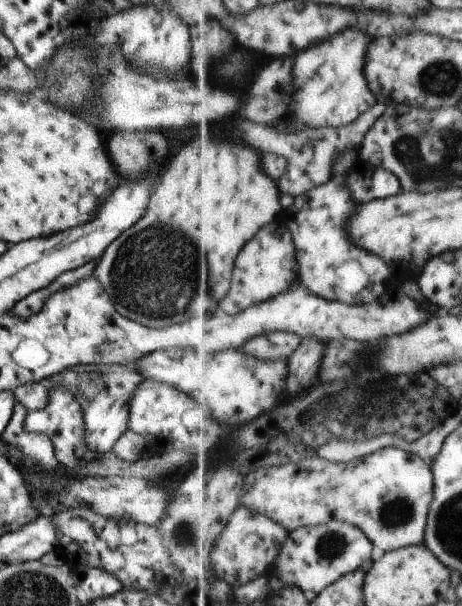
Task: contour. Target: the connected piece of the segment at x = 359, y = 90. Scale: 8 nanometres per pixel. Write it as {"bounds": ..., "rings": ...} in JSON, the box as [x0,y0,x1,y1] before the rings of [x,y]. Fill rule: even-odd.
{"bounds":[282,30,380,130],"rings":[[[346,30],[344,34],[340,32],[299,54],[296,70],[294,70],[296,92],[294,92],[292,114],[290,120],[282,124],[282,128],[300,130],[300,128],[314,126],[314,128],[342,129],[374,108],[374,104],[380,101],[366,76],[366,52],[370,44],[372,38],[366,36],[366,32]]]}

